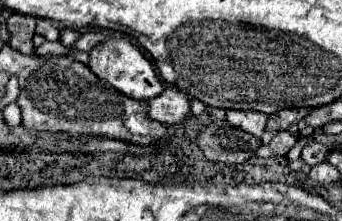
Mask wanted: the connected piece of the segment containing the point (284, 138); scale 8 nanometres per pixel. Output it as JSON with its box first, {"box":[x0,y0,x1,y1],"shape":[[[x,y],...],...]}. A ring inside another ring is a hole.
{"box":[257,132,299,156],"shape":[[[277,132],[273,136],[273,140],[269,144],[263,144],[259,150],[257,150],[257,156],[271,156],[271,154],[279,154],[279,156],[285,156],[295,144],[297,144],[299,136],[293,136],[289,132]]]}

